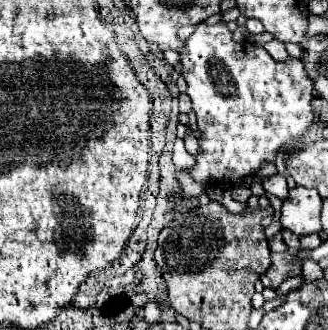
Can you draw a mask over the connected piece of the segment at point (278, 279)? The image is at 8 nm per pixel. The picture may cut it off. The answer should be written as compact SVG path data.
M290 251L286 253L272 253L272 265L270 269L260 277L264 287L276 289L284 279L300 275L300 267L294 261L294 255Z

